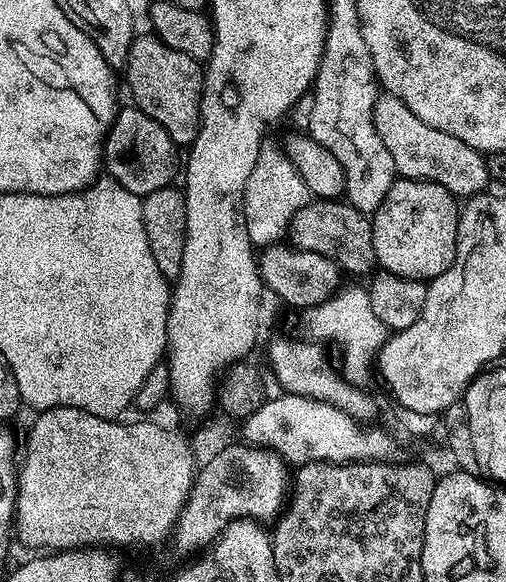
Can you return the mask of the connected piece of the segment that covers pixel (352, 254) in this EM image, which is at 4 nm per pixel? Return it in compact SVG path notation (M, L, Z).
M307 200L306 205L300 207L290 219L289 237L289 244L293 248L312 251L332 259L343 274L366 272L369 274L375 268L371 218L345 200Z

